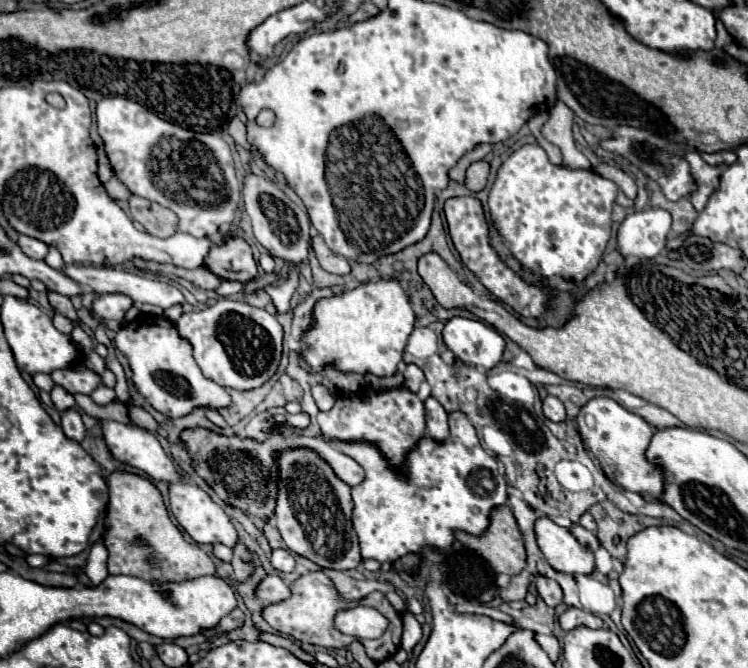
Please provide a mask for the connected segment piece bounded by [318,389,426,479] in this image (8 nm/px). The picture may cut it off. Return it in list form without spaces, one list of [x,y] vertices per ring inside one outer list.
[[[384,389],[368,393],[366,397],[340,395],[336,405],[326,411],[318,413],[320,437],[328,443],[332,441],[366,441],[376,445],[388,465],[406,479],[406,457],[418,445],[418,441],[426,435],[424,423],[424,403],[418,395],[410,393],[408,389]]]

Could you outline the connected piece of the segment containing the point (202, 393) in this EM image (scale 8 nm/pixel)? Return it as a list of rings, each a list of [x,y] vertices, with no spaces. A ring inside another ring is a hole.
[[[138,315],[128,327],[122,327],[116,335],[116,347],[126,355],[132,381],[148,403],[166,417],[184,417],[196,407],[222,409],[230,405],[230,395],[218,383],[206,379],[192,357],[192,347],[182,339],[166,317],[162,315]]]

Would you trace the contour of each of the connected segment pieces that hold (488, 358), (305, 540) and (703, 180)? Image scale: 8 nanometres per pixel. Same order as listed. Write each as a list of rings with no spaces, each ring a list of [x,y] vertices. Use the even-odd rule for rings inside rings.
[[[450,319],[444,325],[442,339],[446,347],[454,353],[456,361],[472,367],[492,369],[500,363],[504,353],[502,335],[494,327],[484,325],[478,319]]]
[[[288,449],[276,453],[278,465],[278,495],[274,523],[292,553],[298,553],[322,569],[354,569],[360,565],[358,537],[352,527],[352,497],[350,485],[344,485],[332,473],[326,461],[320,461],[312,449]]]
[[[686,151],[684,159],[688,161],[692,179],[696,183],[696,189],[688,197],[690,197],[692,205],[696,207],[696,211],[702,211],[708,203],[708,197],[714,193],[714,189],[718,185],[718,179],[720,179],[720,173],[722,173],[724,165],[718,165],[718,167],[706,165],[698,151]]]

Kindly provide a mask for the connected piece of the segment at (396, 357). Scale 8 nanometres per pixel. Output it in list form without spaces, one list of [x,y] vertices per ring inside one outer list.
[[[396,279],[370,281],[342,295],[316,301],[312,327],[302,333],[304,349],[300,355],[310,371],[330,365],[340,373],[372,373],[376,377],[390,377],[402,361],[414,321],[416,317],[410,299]]]

